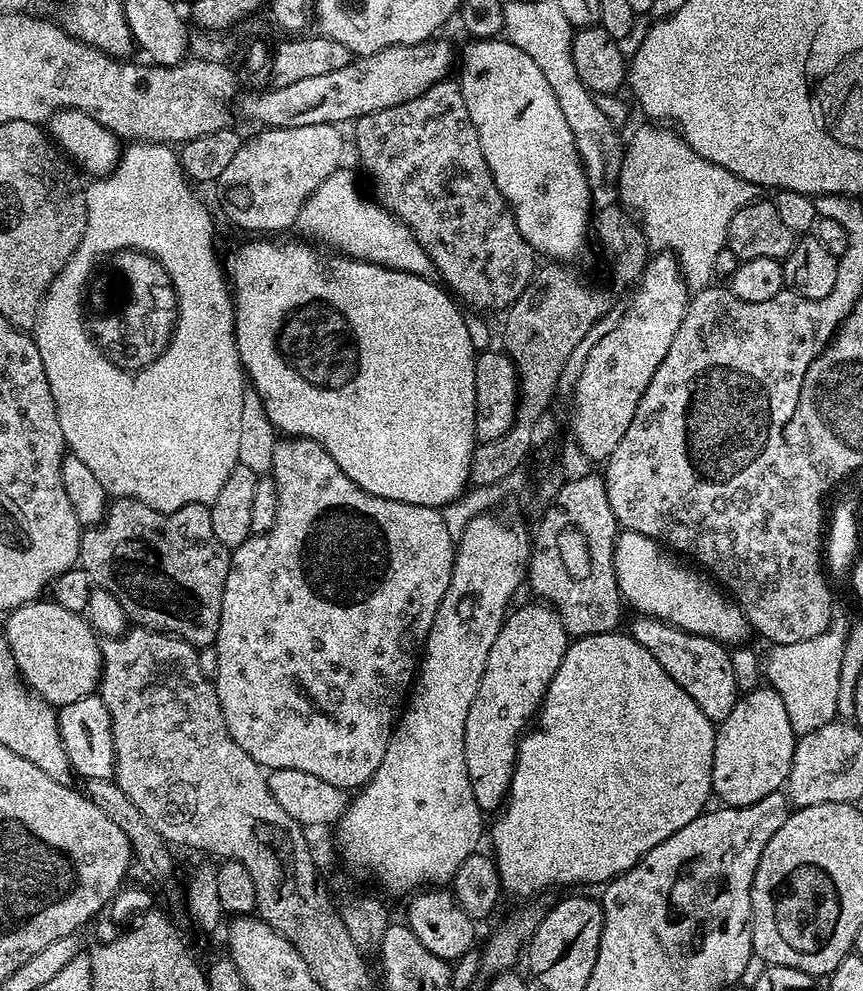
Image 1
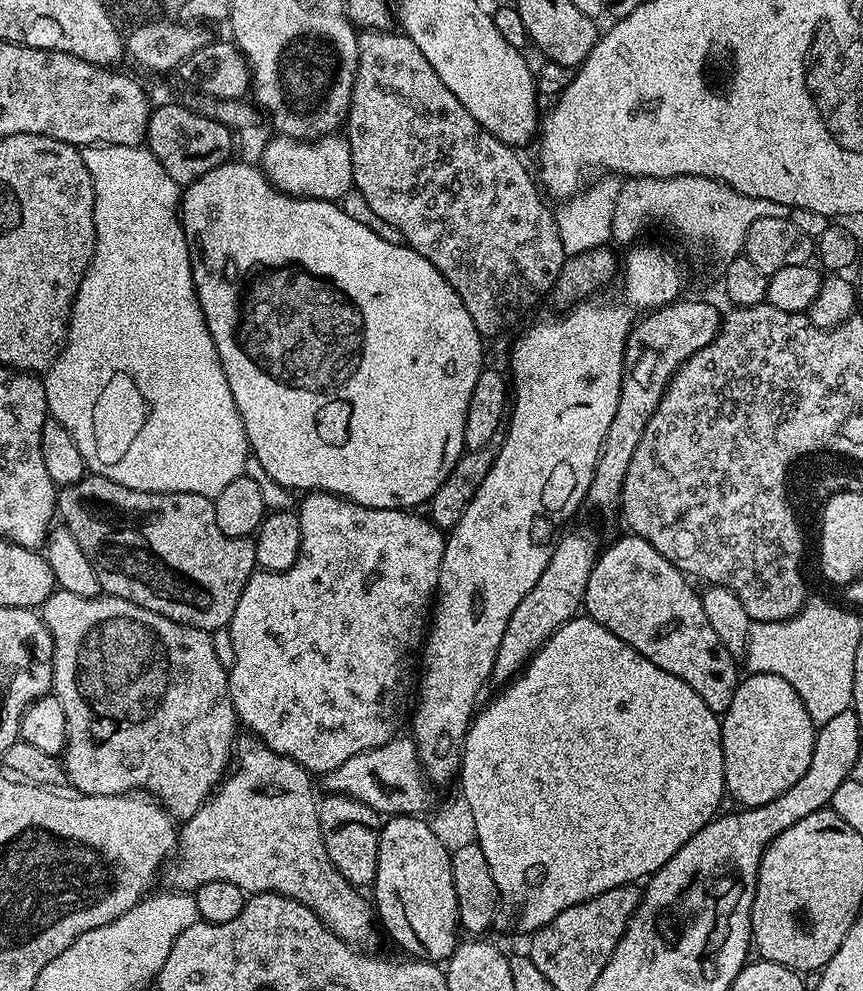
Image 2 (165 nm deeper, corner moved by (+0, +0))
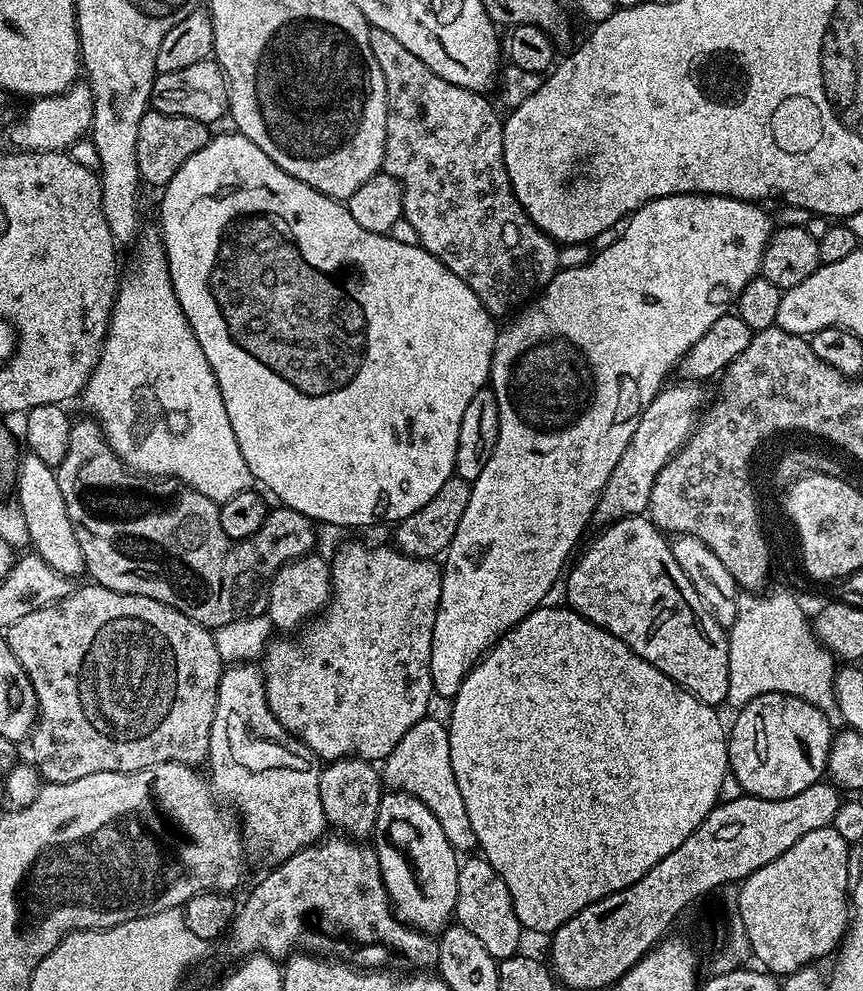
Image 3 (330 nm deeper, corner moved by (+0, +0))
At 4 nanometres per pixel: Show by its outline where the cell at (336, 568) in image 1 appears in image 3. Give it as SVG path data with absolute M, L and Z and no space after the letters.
M346 542L337 547L330 567L332 594L326 611L303 625L297 640L272 638L263 651L266 698L280 725L321 761L359 758L383 762L402 742L402 734L429 715L428 703L434 700L430 646L442 594L442 568L435 559L420 560L392 546L371 552Z

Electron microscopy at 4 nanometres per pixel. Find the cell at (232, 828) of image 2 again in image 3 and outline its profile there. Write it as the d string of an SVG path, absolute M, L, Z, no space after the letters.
M252 662L225 667L218 682L218 702L214 710L214 726L210 726L206 769L213 793L221 801L229 800L224 802L238 813L244 851L251 859L253 856L256 860L265 860L268 866L275 866L325 835L326 821L318 790L321 765L317 760L303 742L288 733L278 718L274 718L266 698L263 671Z

